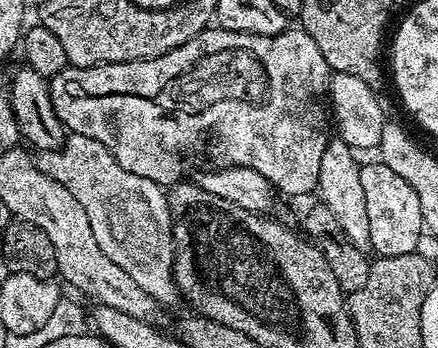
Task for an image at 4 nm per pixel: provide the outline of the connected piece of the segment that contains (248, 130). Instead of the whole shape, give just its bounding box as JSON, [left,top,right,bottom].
[48,26,330,196]

